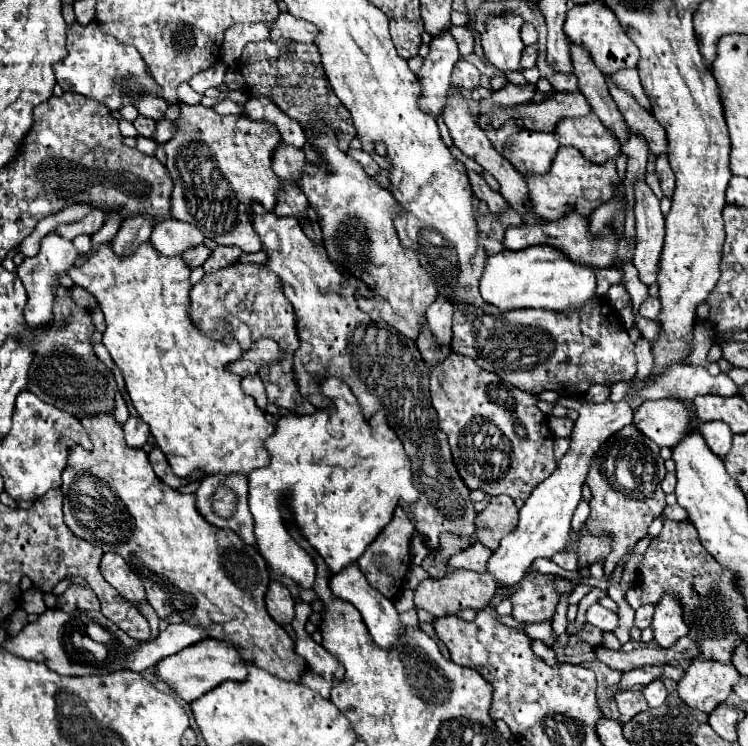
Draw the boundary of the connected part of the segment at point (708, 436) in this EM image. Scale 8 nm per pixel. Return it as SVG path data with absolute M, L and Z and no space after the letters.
M720 421L700 423L700 431L702 431L708 447L718 457L724 457L730 451L730 447L732 447L732 431L724 423L720 423Z

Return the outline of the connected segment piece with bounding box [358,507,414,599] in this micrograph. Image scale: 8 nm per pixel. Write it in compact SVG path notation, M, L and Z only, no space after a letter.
M398 507L392 521L382 529L382 533L374 539L374 543L368 545L368 551L364 551L364 555L358 559L360 569L366 575L368 583L388 599L394 599L394 595L402 587L404 577L408 573L408 567L410 567L408 547L410 547L412 533L414 533L414 527L412 527L408 513L402 507Z

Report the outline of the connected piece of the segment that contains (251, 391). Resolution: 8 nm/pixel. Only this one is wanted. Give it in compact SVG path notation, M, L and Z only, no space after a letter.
M248 375L248 377L244 377L244 379L242 379L242 391L248 393L250 397L254 397L254 401L256 401L256 405L258 405L260 409L264 409L264 407L268 405L266 389L264 389L262 379L260 379L258 375L254 375L254 377Z

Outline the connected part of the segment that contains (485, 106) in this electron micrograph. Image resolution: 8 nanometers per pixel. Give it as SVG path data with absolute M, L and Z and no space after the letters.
M508 83L500 91L492 93L490 99L480 101L480 111L488 111L492 105L514 107L514 105L520 105L520 103L528 103L528 101L532 101L534 93L536 93L536 85L530 85L530 83L526 83L526 85L512 85L512 83Z

